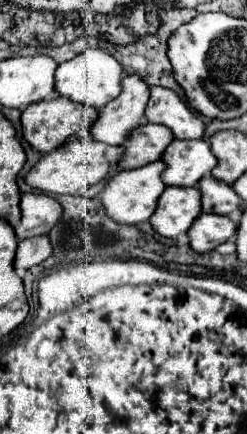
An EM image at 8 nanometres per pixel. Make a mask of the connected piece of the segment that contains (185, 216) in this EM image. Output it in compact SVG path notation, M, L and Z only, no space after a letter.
M169 186L161 198L155 214L149 218L153 230L165 238L185 234L195 218L201 214L201 190L197 186L177 188Z

